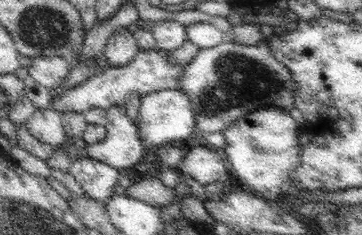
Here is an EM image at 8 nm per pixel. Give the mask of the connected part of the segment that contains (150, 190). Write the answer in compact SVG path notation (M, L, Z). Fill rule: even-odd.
M154 177L141 179L136 183L126 182L124 194L159 208L173 204L177 198L174 188L163 185L160 179Z

